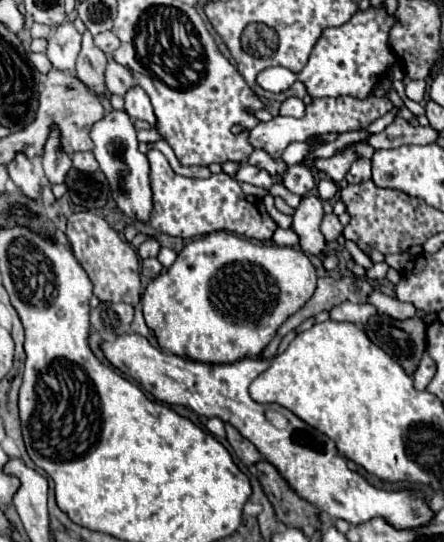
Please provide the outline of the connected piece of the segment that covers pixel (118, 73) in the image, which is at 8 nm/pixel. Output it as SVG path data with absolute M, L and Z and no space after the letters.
M109 57L107 71L105 71L105 83L107 83L107 89L109 89L113 95L121 95L121 97L123 97L131 87L137 85L137 79L135 79L135 75L133 75L127 67L115 63L115 61Z

